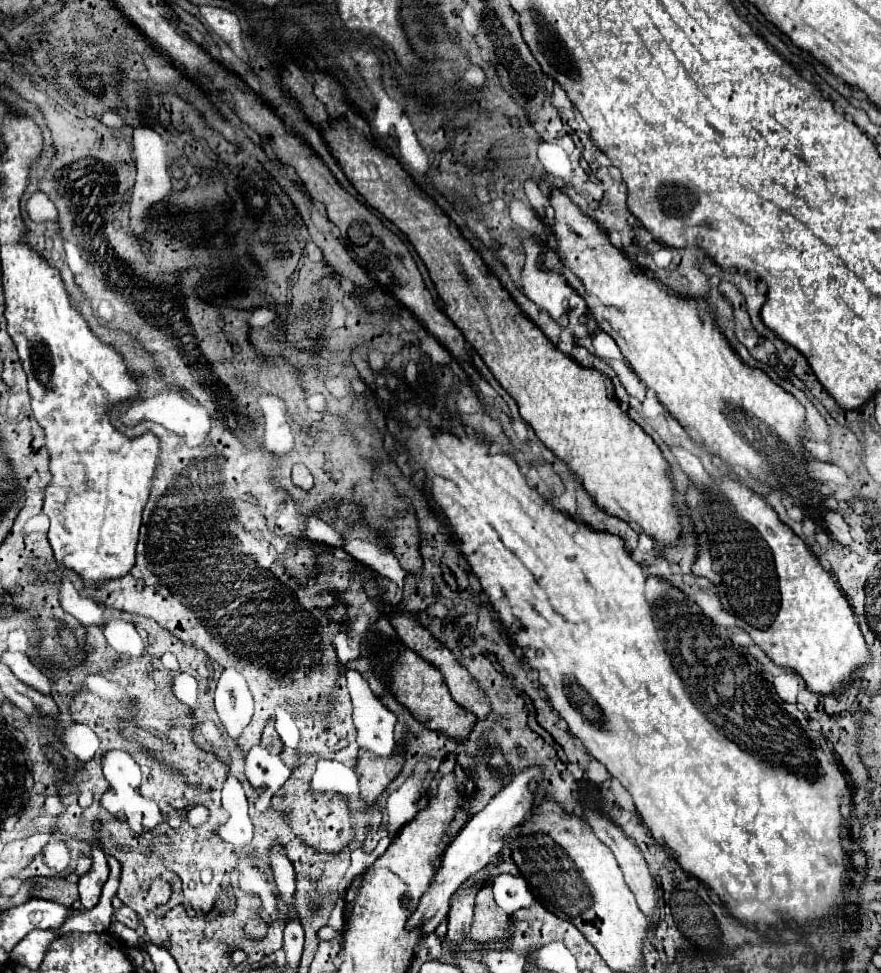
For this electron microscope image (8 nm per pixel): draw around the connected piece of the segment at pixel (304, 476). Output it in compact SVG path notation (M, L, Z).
M295 465L295 467L293 467L293 483L299 485L301 489L311 489L313 477L311 477L311 473L307 471L305 465Z

